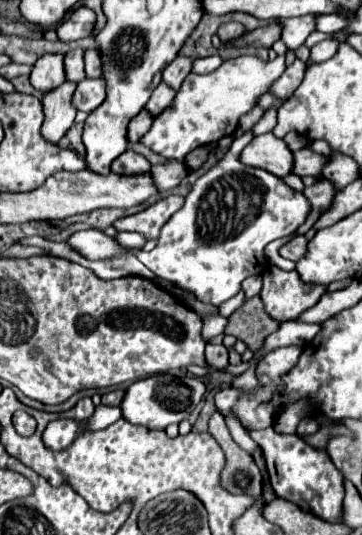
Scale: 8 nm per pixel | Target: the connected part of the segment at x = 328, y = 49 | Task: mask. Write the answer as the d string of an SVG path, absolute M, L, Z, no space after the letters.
M326 40L314 45L310 53L311 63L321 63L330 59L336 53L336 49L338 49L338 43L335 40Z

